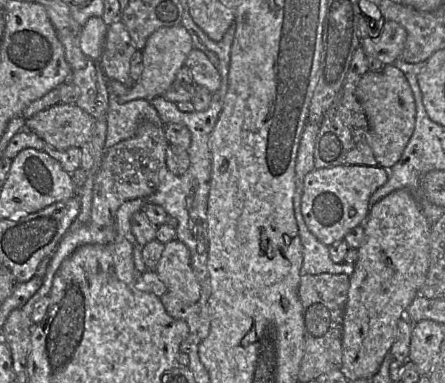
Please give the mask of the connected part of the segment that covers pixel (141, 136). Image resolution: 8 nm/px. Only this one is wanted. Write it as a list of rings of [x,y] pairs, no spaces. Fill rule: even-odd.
[[[143,121],[133,137],[120,141],[105,152],[93,186],[90,219],[93,226],[113,227],[116,212],[124,202],[146,198],[156,191],[160,171],[166,167],[168,145],[162,126]]]

